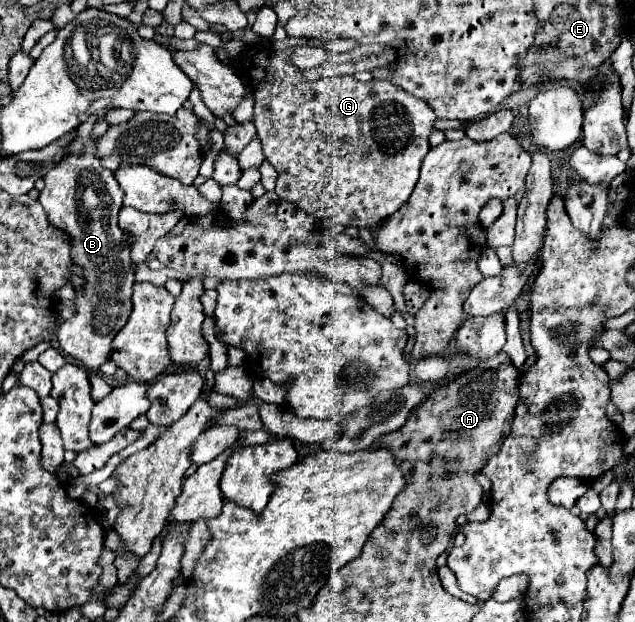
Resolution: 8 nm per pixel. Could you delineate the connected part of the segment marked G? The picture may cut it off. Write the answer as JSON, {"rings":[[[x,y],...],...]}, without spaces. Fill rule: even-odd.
{"rings":[[[261,43],[259,47],[253,47],[253,49],[247,49],[247,53],[241,57],[243,61],[243,67],[241,67],[241,73],[245,73],[245,81],[249,81],[251,85],[255,83],[257,87],[261,85],[261,91],[255,91],[255,111],[253,111],[253,123],[257,125],[257,133],[261,137],[261,143],[263,143],[263,153],[265,153],[265,159],[275,167],[275,171],[279,173],[279,179],[277,179],[277,187],[275,187],[275,193],[297,205],[299,209],[311,213],[313,217],[317,219],[331,219],[333,223],[339,223],[339,225],[347,225],[347,227],[377,227],[381,225],[381,221],[389,215],[393,215],[411,195],[417,179],[419,179],[419,171],[421,171],[421,163],[423,163],[423,157],[427,155],[427,151],[431,149],[429,145],[429,133],[433,131],[433,121],[435,121],[435,113],[431,111],[431,107],[427,107],[427,103],[423,103],[421,99],[409,95],[407,91],[395,87],[393,83],[389,81],[369,81],[369,83],[361,83],[349,75],[339,75],[339,77],[327,77],[327,79],[319,79],[317,81],[305,81],[299,73],[297,67],[293,67],[291,63],[287,63],[287,55],[291,53],[291,47],[285,49],[285,51],[279,51],[279,53],[273,53],[269,51],[269,43]],[[259,51],[259,59],[251,59],[251,55],[255,55]]]}

